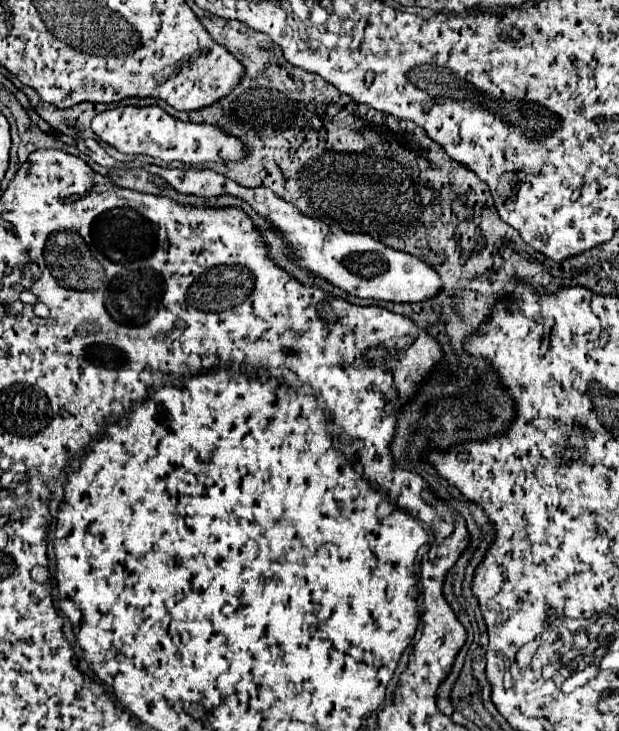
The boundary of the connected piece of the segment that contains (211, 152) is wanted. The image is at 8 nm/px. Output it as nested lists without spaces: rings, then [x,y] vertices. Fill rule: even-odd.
[[[118,106],[106,110],[92,120],[92,130],[100,140],[108,142],[118,152],[146,154],[164,162],[180,160],[186,164],[202,164],[218,160],[240,160],[244,156],[244,146],[236,138],[208,124],[180,122],[166,114],[160,106]]]

